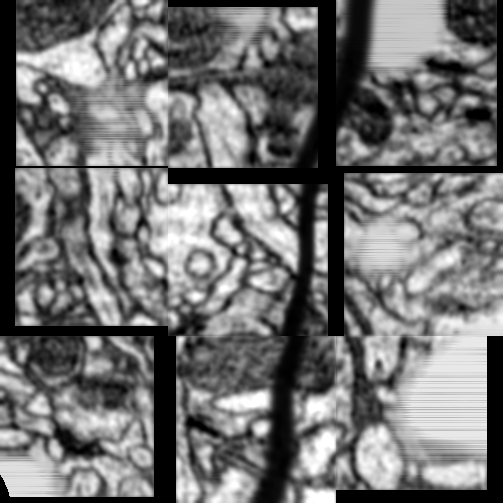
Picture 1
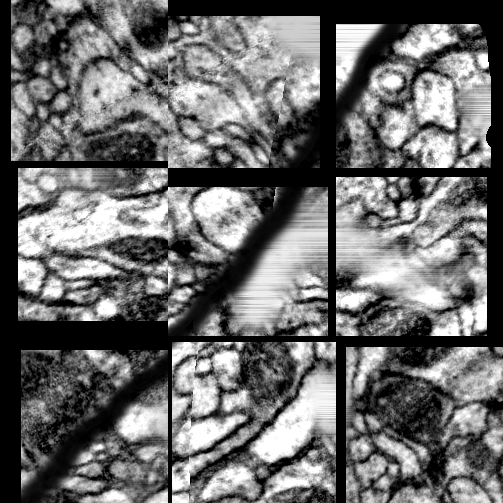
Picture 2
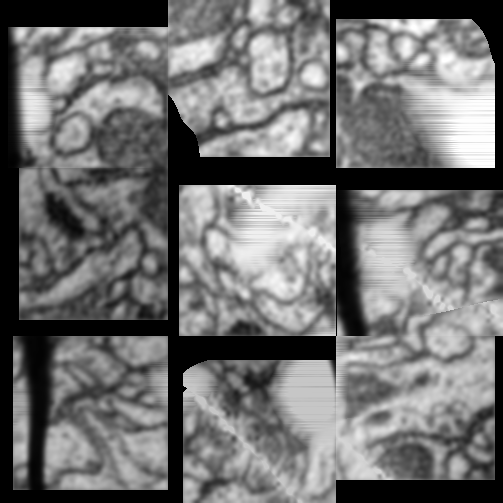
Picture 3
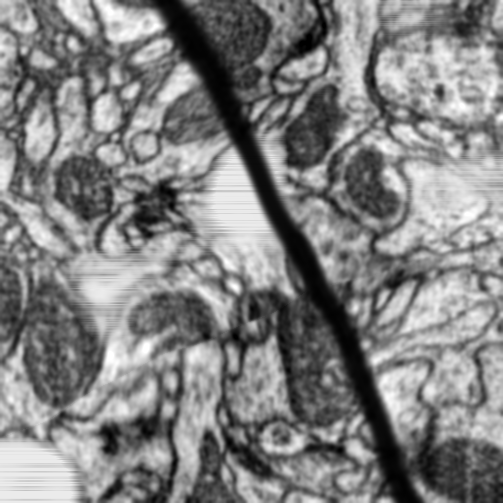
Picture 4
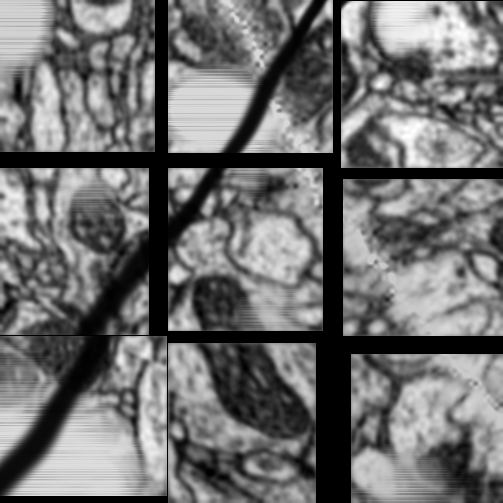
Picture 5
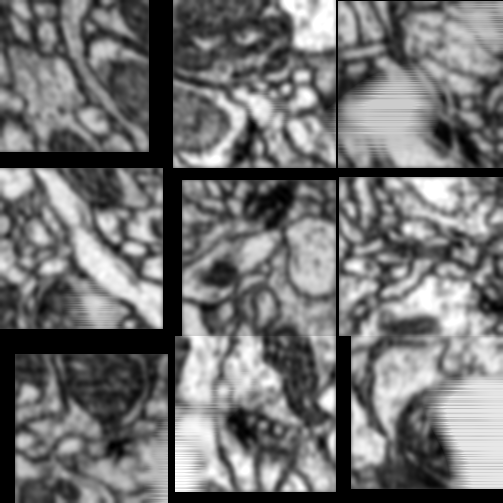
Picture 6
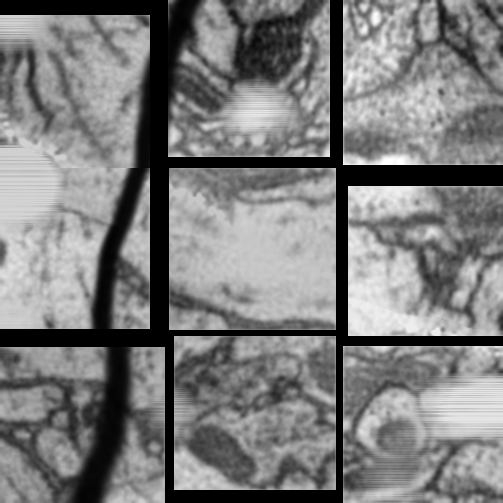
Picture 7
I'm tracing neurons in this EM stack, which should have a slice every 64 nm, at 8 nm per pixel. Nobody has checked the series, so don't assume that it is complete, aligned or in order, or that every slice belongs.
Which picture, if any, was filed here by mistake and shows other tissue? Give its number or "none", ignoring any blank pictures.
7

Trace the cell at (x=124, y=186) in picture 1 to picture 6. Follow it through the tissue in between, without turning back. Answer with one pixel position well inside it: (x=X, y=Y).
(x=48, y=35)

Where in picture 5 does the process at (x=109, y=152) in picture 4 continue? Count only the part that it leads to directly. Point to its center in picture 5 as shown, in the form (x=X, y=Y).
(x=114, y=175)

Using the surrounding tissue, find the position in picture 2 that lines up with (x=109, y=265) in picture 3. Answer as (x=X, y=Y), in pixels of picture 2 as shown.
(x=411, y=233)

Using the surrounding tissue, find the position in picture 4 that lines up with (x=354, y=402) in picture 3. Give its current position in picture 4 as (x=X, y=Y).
(x=295, y=143)

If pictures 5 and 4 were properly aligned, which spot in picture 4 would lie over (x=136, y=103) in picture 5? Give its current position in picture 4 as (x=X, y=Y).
(x=147, y=108)

